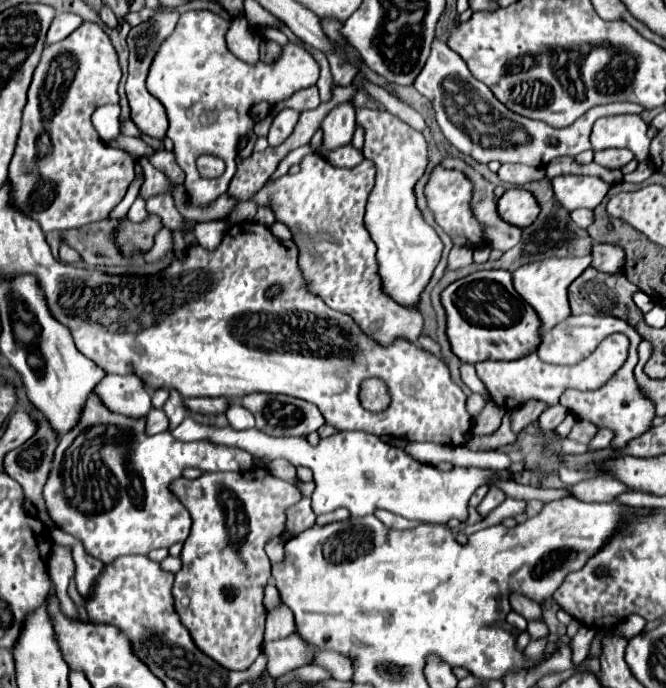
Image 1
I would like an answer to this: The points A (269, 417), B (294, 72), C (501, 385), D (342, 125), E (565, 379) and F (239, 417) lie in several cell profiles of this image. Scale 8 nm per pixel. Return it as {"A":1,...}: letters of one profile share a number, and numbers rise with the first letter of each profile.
{"A":1,"B":2,"C":3,"D":4,"E":3,"F":5}

